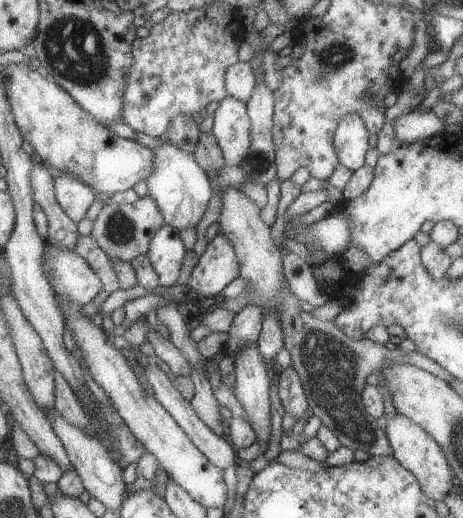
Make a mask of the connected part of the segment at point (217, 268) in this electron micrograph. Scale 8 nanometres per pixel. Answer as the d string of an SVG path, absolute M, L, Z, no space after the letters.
M221 233L208 243L187 287L202 298L218 297L232 281L241 276L240 272L237 251L227 235Z

